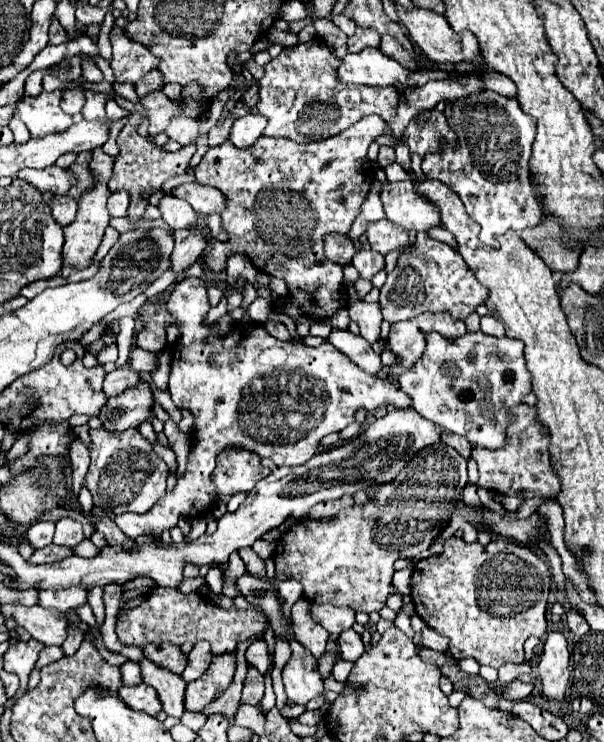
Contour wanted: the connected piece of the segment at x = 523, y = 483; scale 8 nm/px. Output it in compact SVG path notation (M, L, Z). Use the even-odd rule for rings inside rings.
M516 404L510 410L510 424L506 428L506 444L496 450L474 446L472 458L478 462L478 472L480 472L478 486L480 488L494 490L500 494L522 492L526 498L538 496L538 494L540 496L558 494L558 480L554 472L550 472L548 436L546 436L546 430L538 424L536 412L532 406Z

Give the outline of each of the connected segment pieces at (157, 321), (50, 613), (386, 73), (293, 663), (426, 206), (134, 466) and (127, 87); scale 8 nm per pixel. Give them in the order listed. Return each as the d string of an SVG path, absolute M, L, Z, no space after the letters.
M146 302L138 310L138 320L142 320L142 330L138 332L138 344L144 350L160 352L166 346L166 326L176 324L168 312L166 302Z
M4 604L2 606L2 614L6 618L14 616L18 626L24 626L32 638L36 638L38 642L42 642L44 646L52 646L52 644L62 644L66 640L66 630L68 630L68 618L64 612L58 610L48 610L42 606L14 606L14 604Z
M364 48L358 54L346 54L342 66L338 68L340 82L362 84L362 86L404 86L416 88L430 80L448 78L446 70L418 68L410 70L398 64L394 58L386 56L378 48Z
M294 634L288 638L288 642L292 648L292 656L282 668L282 678L288 700L304 706L308 700L324 692L322 676L316 668L316 658L294 638Z
M412 180L390 182L390 198L382 200L386 218L406 230L428 232L434 226L442 226L440 210L424 198Z
M104 428L90 430L90 470L86 474L86 486L92 494L94 506L110 514L148 512L166 494L166 462L154 452L152 444L140 434L138 428L126 432L106 432Z
M112 82L112 88L114 88L114 94L118 94L130 102L138 102L138 96L130 82Z

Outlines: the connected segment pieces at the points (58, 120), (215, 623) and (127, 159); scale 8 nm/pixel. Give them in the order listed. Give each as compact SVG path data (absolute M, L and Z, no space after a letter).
M62 90L42 92L36 98L22 98L14 116L28 126L34 138L48 136L50 132L62 132L62 128L70 128L74 120L66 112L62 112L60 98Z
M154 588L138 608L122 612L116 622L116 634L128 646L136 644L142 648L142 644L146 642L172 642L180 646L184 642L196 644L198 640L208 640L212 646L212 654L236 652L240 642L248 640L254 634L264 634L264 630L266 618L262 612L238 608L224 610L198 592L182 594L174 588Z
M130 124L120 132L118 146L120 146L120 154L116 158L114 172L112 172L108 188L110 190L128 190L130 192L132 204L128 208L128 220L132 220L132 222L140 220L142 214L144 214L144 208L148 206L148 200L140 200L140 196L148 196L150 192L158 190L168 178L184 174L186 168L188 168L190 158L196 152L196 144L182 146L178 152L164 152L162 148L150 144L146 138L138 138L138 132Z

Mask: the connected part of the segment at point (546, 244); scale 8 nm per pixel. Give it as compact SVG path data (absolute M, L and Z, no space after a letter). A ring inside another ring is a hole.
M544 218L538 228L524 230L522 240L528 244L530 250L534 250L552 272L572 272L574 266L578 266L578 258L582 254L582 248L566 250L562 244L558 244L558 224L552 218Z

